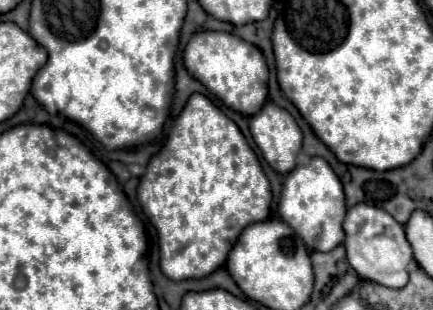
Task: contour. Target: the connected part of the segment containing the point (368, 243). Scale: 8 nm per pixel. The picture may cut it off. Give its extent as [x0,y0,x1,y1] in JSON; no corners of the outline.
[342,203,412,287]

